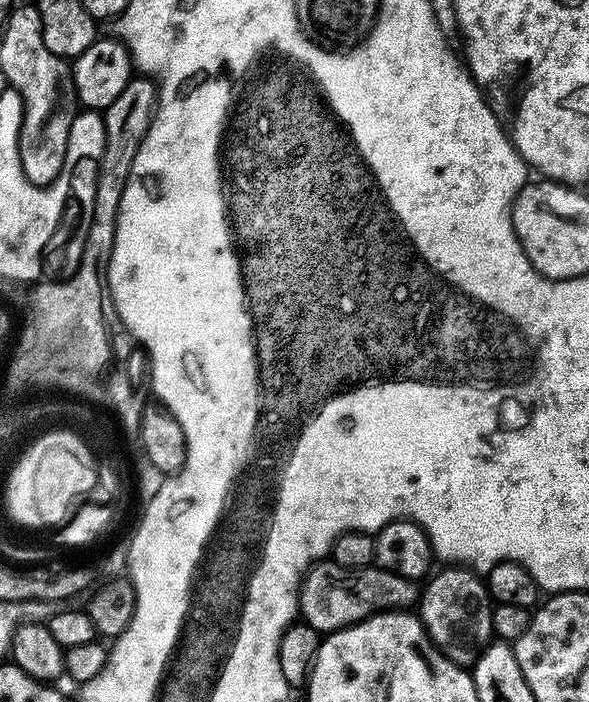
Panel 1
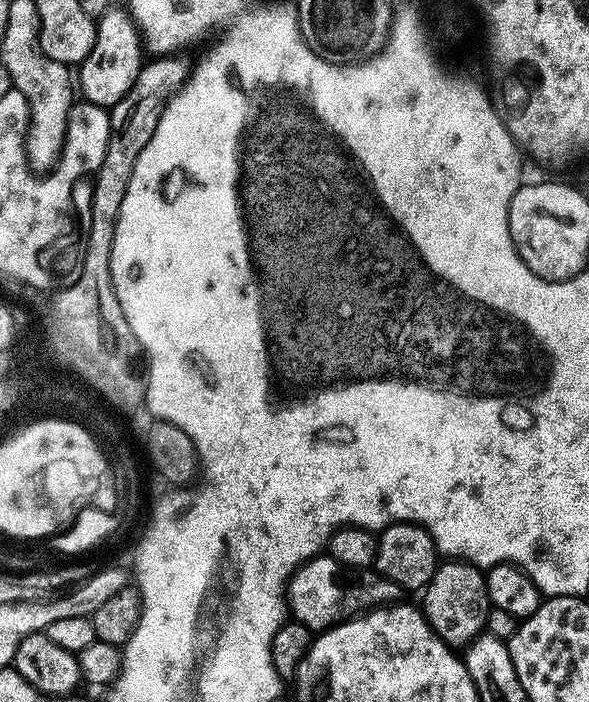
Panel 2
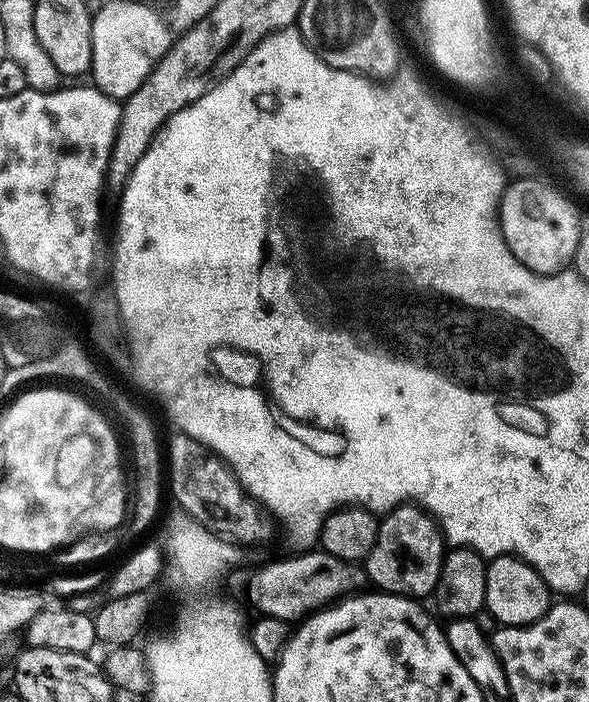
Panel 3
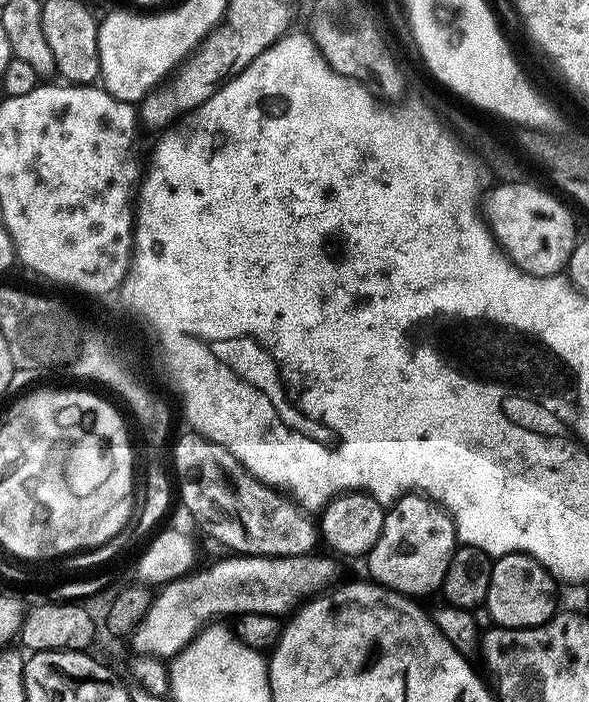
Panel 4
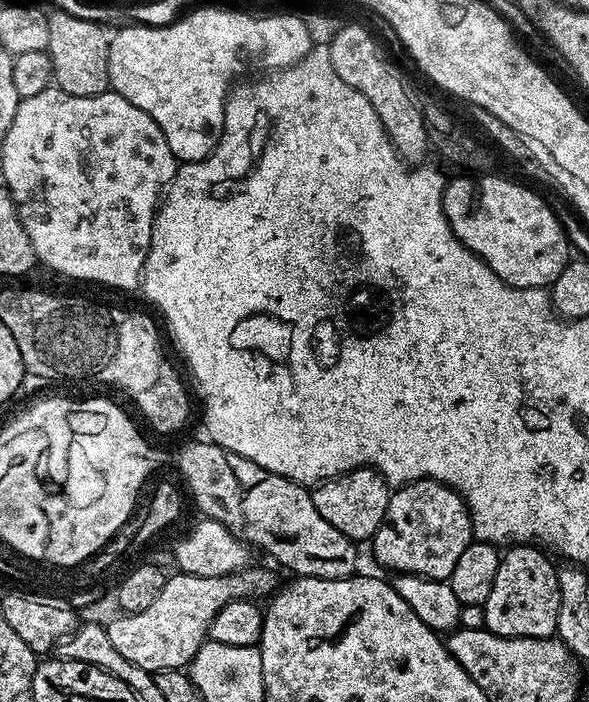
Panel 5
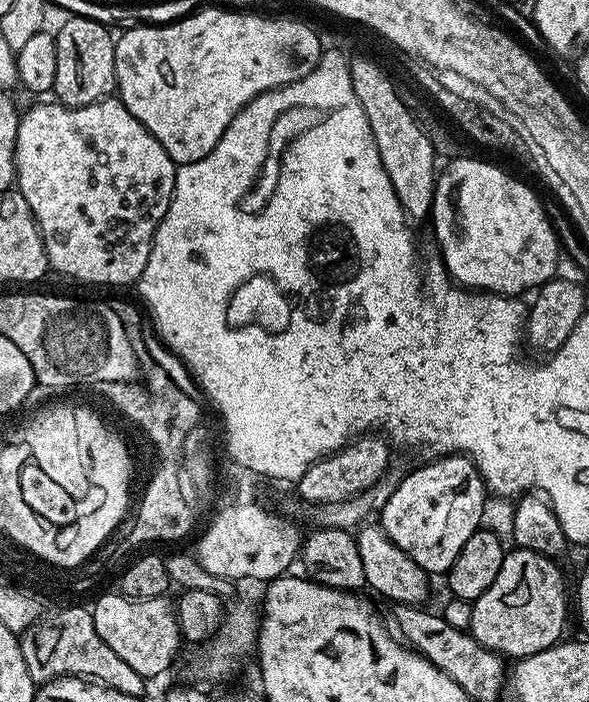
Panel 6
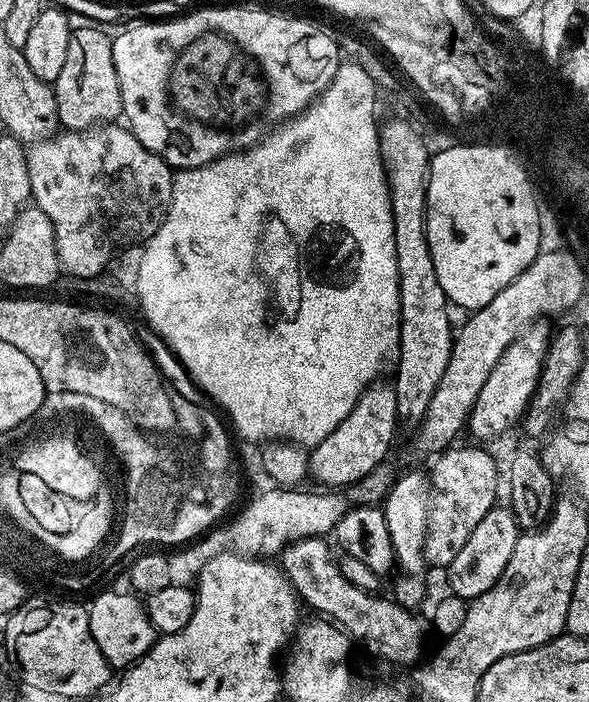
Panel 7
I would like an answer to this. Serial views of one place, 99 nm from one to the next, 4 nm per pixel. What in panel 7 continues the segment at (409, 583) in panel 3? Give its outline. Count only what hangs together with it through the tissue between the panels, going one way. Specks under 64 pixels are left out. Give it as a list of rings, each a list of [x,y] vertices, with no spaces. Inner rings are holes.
[[[449,447],[439,453],[430,471],[432,502],[428,510],[428,533],[424,539],[424,558],[429,565],[447,566],[454,562],[458,550],[466,546],[466,538],[474,534],[474,526],[486,518],[491,508],[497,507],[496,491],[502,488],[502,468],[487,452],[487,447]]]

